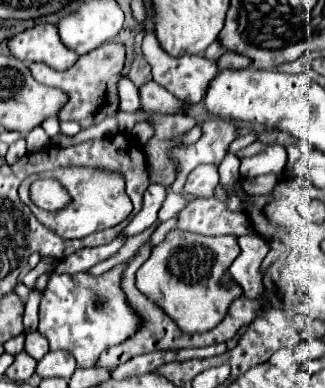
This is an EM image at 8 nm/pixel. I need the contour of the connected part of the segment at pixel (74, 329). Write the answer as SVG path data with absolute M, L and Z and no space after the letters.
M132 258L100 276L92 276L90 272L50 276L38 308L38 332L48 340L50 350L66 350L76 358L80 368L92 368L106 348L122 344L140 328L140 316L132 312L122 290L120 272L130 262Z

